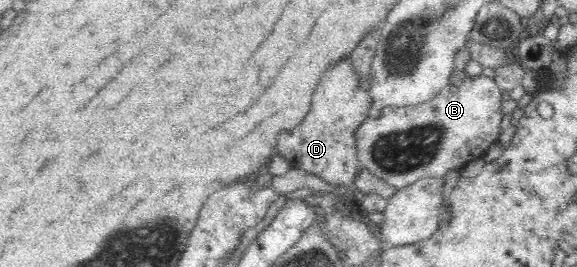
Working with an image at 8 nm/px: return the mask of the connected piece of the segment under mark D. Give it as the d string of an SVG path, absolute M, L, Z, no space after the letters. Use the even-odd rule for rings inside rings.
M338 61L324 73L314 93L312 109L301 124L279 133L275 153L282 155L290 168L298 167L317 175L329 187L336 185L342 190L352 190L354 179L363 167L357 158L356 129L371 115L371 106L371 96L360 86L360 76L352 61Z

